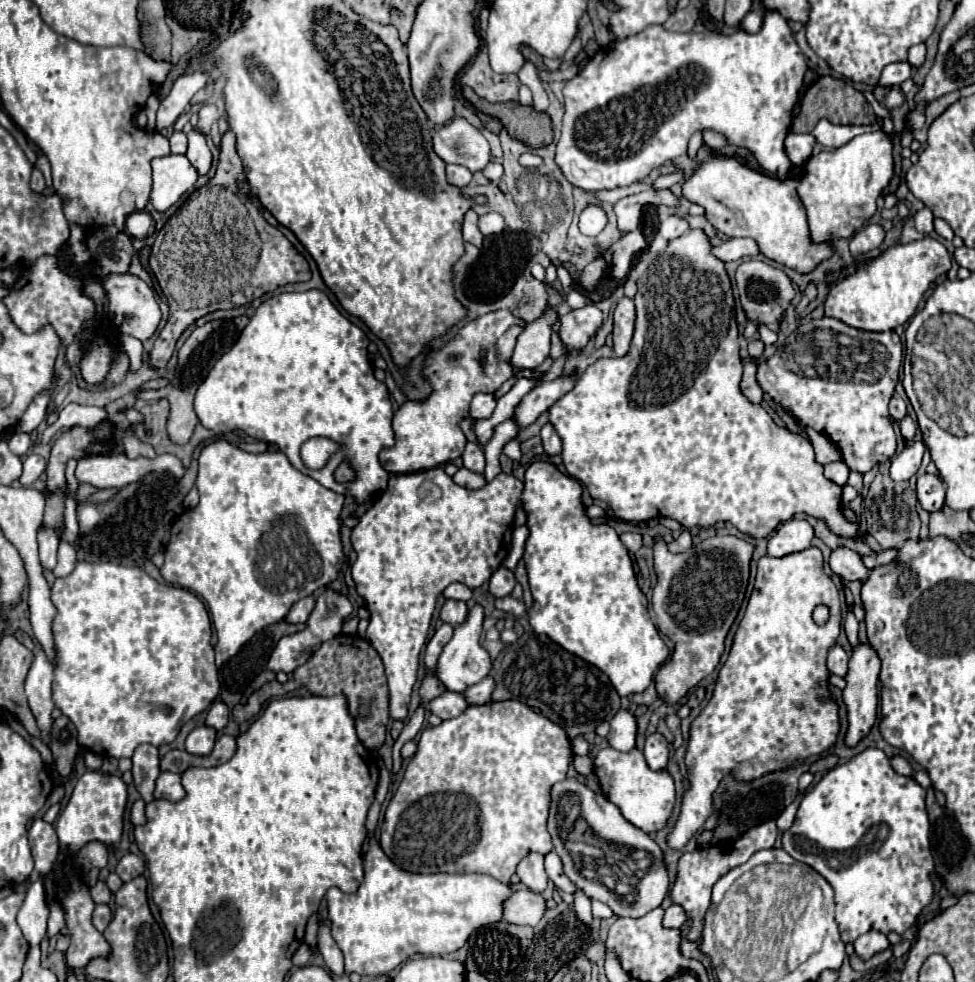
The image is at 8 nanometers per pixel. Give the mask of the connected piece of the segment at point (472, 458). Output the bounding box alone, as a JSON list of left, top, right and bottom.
[462,443,484,473]

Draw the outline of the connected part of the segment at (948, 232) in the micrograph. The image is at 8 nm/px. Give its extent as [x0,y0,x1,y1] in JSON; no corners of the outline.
[934,218,955,241]

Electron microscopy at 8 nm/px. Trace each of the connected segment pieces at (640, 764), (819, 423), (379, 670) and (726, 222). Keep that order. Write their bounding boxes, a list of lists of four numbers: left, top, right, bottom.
[[594,747,676,835],[756,317,903,473],[292,635,388,751],[682,153,832,273]]

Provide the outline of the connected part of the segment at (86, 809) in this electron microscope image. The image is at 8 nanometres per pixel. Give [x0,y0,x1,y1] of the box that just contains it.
[54,771,128,859]

